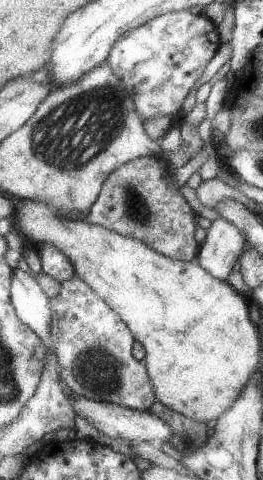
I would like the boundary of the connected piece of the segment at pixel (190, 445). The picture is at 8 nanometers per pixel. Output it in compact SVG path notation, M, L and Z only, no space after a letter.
M158 400L152 406L152 412L154 412L154 415L158 414L158 417L168 421L174 428L174 437L166 445L168 450L175 453L182 451L192 453L207 442L209 437L205 423L195 422L188 416L171 410Z

